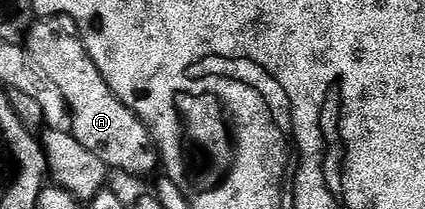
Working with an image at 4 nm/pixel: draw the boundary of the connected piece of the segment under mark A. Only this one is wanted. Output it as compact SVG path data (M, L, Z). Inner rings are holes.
M50 16L35 21L24 45L36 59L36 64L48 72L56 88L64 92L64 100L70 105L70 119L74 121L74 138L80 140L92 156L100 156L111 171L123 170L126 174L150 174L160 166L158 143L149 128L114 95L81 37L61 17Z

